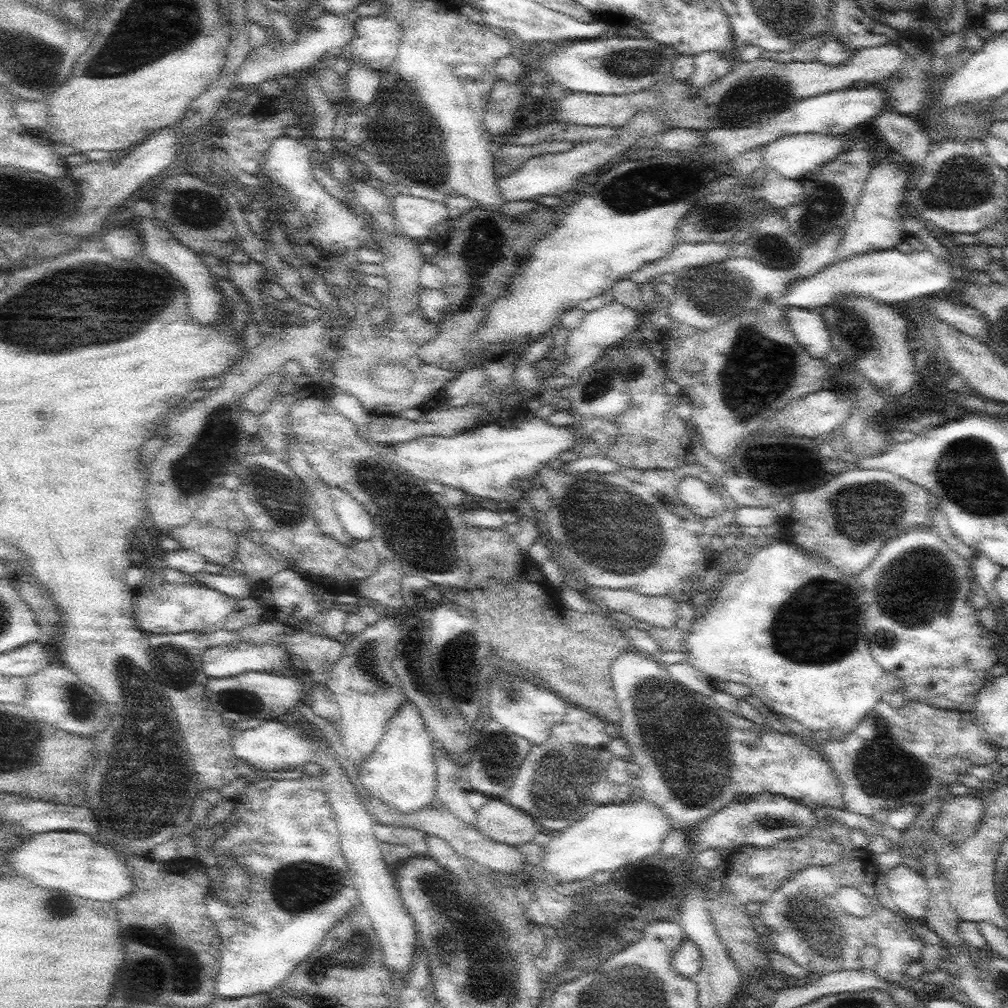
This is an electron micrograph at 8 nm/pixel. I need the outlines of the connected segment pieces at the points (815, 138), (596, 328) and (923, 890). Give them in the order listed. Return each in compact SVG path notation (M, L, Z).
M818 133L782 136L779 140L763 148L762 166L767 170L772 170L772 172L778 172L786 178L800 179L812 171L819 170L832 159L836 159L836 156L851 146L851 138L846 135L834 137Z
M616 300L608 306L604 306L604 308L586 312L586 316L579 324L579 328L570 331L568 342L565 346L566 362L564 364L566 366L562 364L562 368L559 368L559 370L566 378L578 380L578 377L587 368L600 363L600 358L608 348L612 348L624 338L636 336L637 329L641 324L640 317L641 312L638 309L625 307L622 303L616 302Z
M900 864L886 872L884 880L895 905L910 918L924 921L930 898L924 874Z

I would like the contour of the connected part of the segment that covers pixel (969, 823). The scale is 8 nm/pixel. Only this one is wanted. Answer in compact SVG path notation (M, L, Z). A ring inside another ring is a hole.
M979 790L972 795L952 795L941 803L941 811L935 824L940 835L948 837L956 845L972 835L980 824L984 810L984 802L978 794Z

